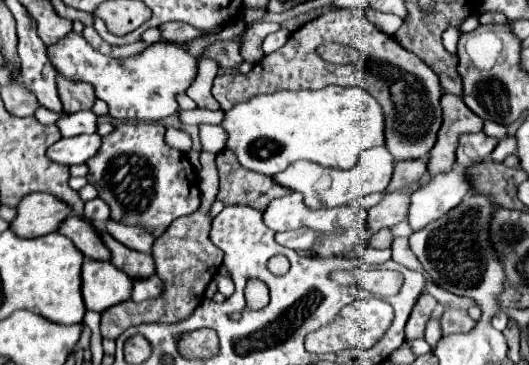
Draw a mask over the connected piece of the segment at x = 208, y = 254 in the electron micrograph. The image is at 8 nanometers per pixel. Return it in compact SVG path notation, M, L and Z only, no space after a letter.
M202 151L200 163L202 163L202 169L198 173L200 191L202 191L200 209L188 217L174 219L172 225L168 227L168 231L164 235L160 235L160 239L156 239L154 249L152 249L156 273L164 281L166 289L156 299L150 299L144 303L124 301L124 303L118 303L116 307L106 309L102 313L102 323L100 323L104 339L116 341L122 331L126 331L128 327L134 327L134 325L142 325L142 323L178 323L178 321L186 319L198 307L198 303L204 297L208 283L218 273L222 259L224 259L224 253L208 237L210 221L212 221L210 207L212 207L212 203L216 199L216 191L218 191L218 171L216 171L216 163L214 163L212 153Z

